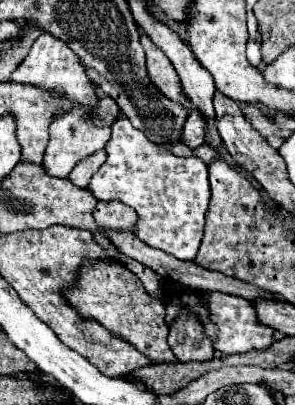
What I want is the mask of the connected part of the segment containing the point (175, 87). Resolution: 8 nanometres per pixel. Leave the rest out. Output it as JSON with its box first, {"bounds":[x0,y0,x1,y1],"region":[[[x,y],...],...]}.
{"bounds":[140,35,190,107],"region":[[[142,35],[140,43],[142,43],[144,53],[146,53],[146,67],[150,73],[150,81],[154,81],[154,85],[160,89],[160,93],[164,93],[172,101],[176,99],[180,105],[190,107],[190,103],[186,103],[186,99],[184,99],[178,73],[174,71],[170,59],[150,41],[148,35]]]}

